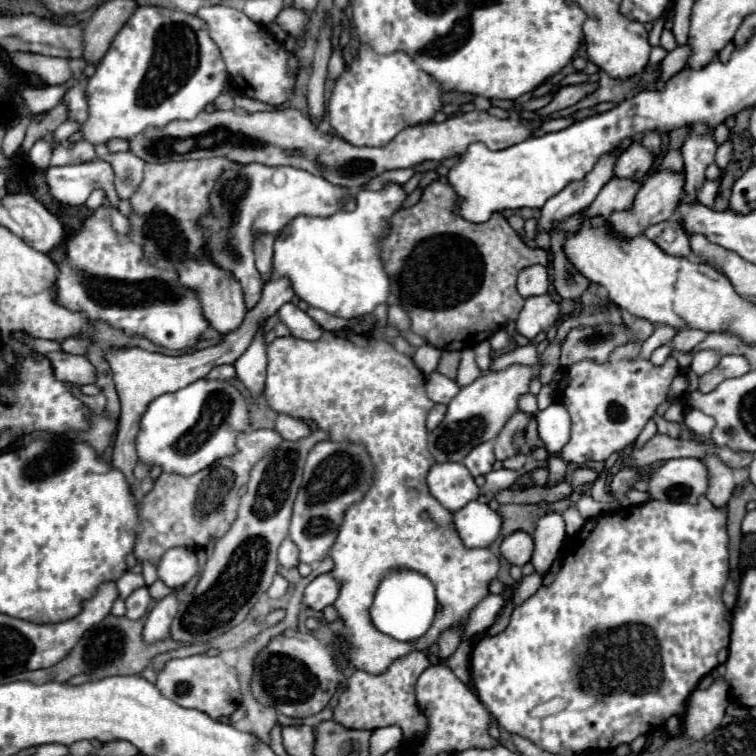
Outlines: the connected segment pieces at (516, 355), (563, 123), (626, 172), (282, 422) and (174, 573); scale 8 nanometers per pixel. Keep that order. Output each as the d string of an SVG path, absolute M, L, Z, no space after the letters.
M526 344L526 346L518 346L514 352L510 354L504 354L500 358L496 358L492 362L492 368L506 368L506 364L536 364L538 358L536 358L536 344Z
M568 116L568 118L556 118L556 120L546 120L546 122L542 122L542 124L538 126L538 132L536 132L534 136L546 134L546 132L558 132L558 130L564 130L564 128L572 126L574 122L576 122L576 120L574 120L572 116Z
M634 142L628 150L624 150L614 166L614 176L620 178L644 178L646 172L654 164L654 154L644 148L640 142Z
M280 414L276 420L276 432L284 438L284 440L302 440L306 436L310 436L310 428L308 424L304 424L302 420L290 418L286 414Z
M170 548L158 564L158 578L174 590L182 588L198 572L200 564L196 552L190 548Z

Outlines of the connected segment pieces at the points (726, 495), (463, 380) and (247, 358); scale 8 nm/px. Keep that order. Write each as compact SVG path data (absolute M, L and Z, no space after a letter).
M708 456L702 462L708 466L708 472L710 472L710 486L708 486L706 498L716 508L728 506L728 500L730 500L734 488L736 488L734 472L730 468L726 468L726 464L722 464L716 456Z
M472 348L462 350L462 362L460 362L460 368L458 368L456 384L458 384L458 386L472 384L478 376L482 376L482 370L480 370L480 368L476 366L476 362L474 362L474 350L472 350Z
M262 328L254 336L252 344L248 350L234 362L238 378L246 384L246 388L252 392L252 396L258 396L264 390L266 382L266 344L264 344L264 334Z

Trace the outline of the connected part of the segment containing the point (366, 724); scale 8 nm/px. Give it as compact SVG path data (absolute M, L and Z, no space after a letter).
M412 650L410 654L396 658L386 672L382 674L368 674L364 670L356 670L346 690L340 694L340 702L334 710L334 720L344 724L344 728L366 728L376 730L392 724L418 724L418 704L416 701L416 680L418 676L430 666L430 660L424 652Z

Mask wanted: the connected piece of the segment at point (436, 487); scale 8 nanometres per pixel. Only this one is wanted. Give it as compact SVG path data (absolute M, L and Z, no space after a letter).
M442 462L434 464L426 476L430 494L448 510L456 512L466 506L470 500L480 496L480 488L476 486L470 472L466 472L464 464L458 462Z

